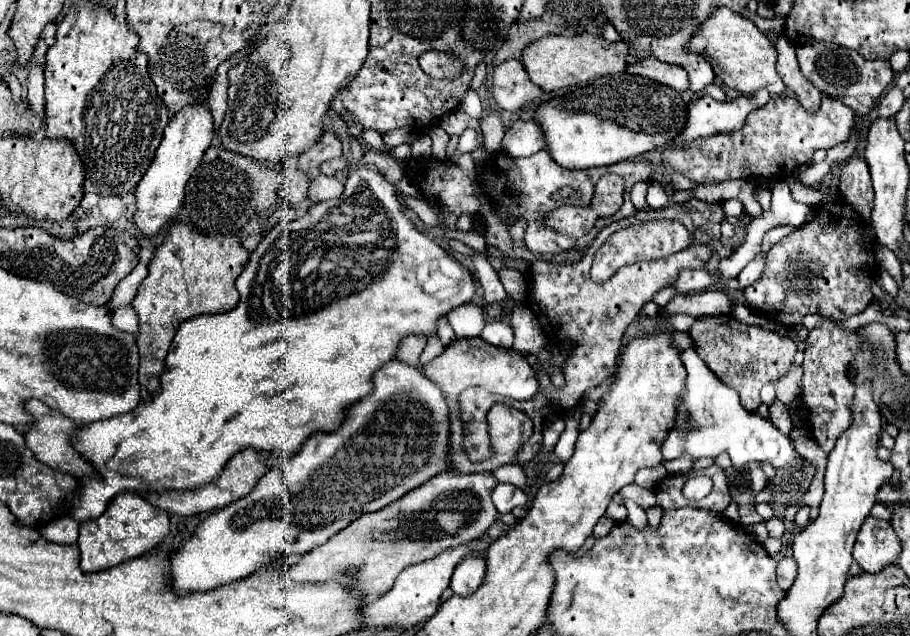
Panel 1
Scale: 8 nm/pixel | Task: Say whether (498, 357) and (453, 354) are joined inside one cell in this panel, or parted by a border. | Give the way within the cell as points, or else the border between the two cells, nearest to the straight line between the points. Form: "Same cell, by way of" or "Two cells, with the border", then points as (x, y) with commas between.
Same cell, by way of (475, 366)

